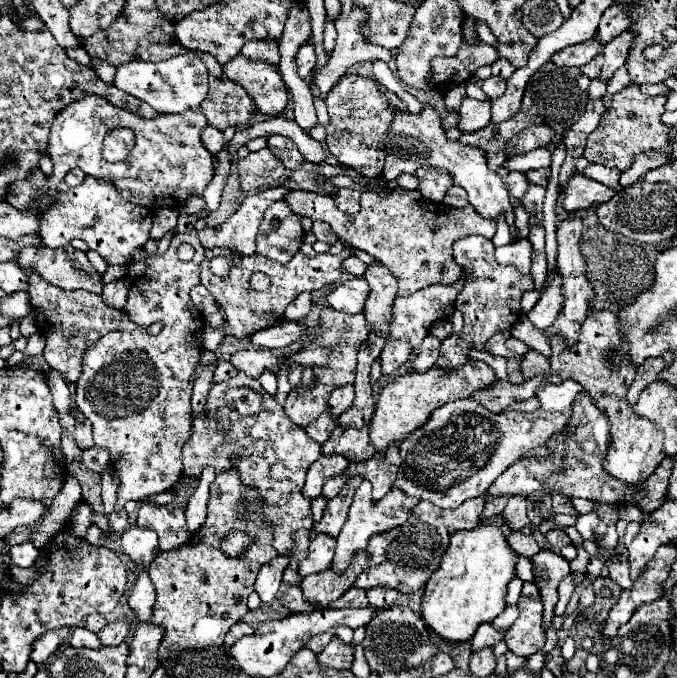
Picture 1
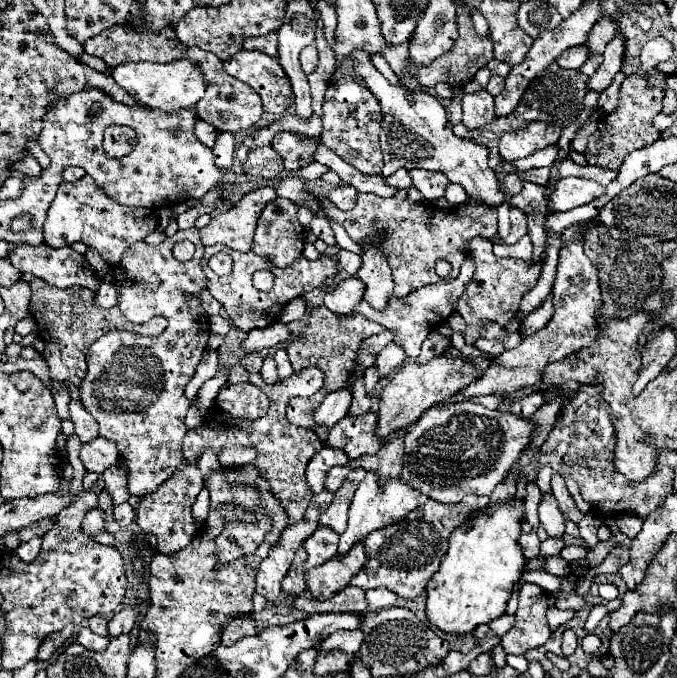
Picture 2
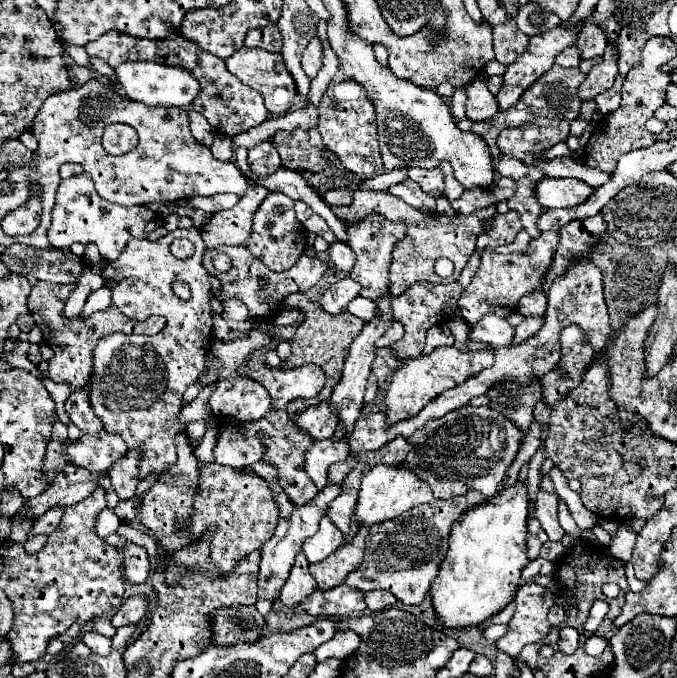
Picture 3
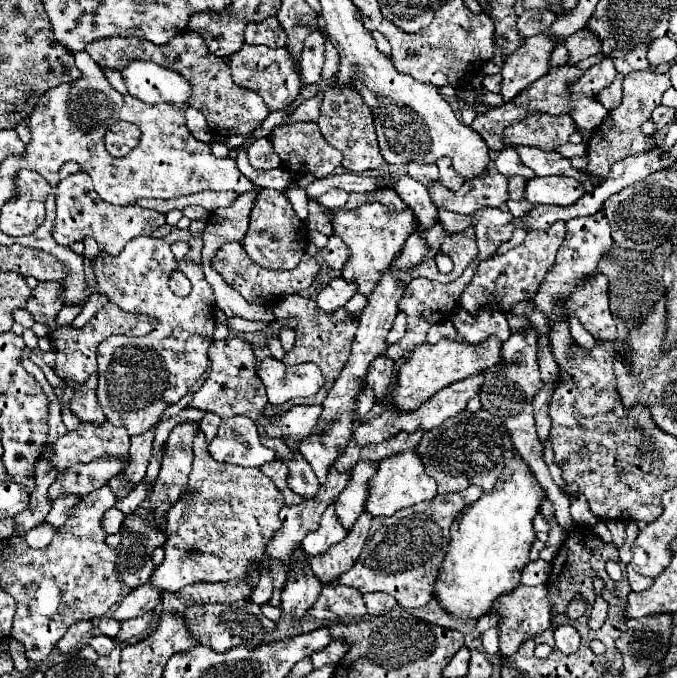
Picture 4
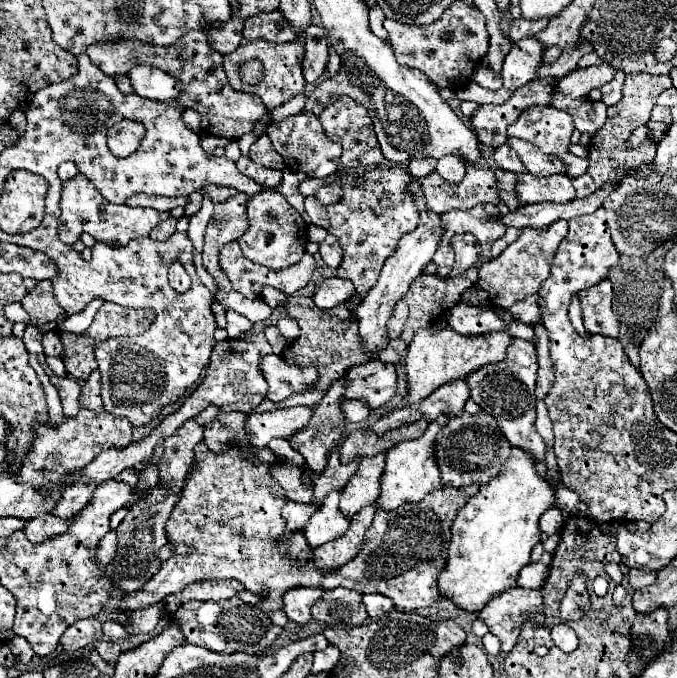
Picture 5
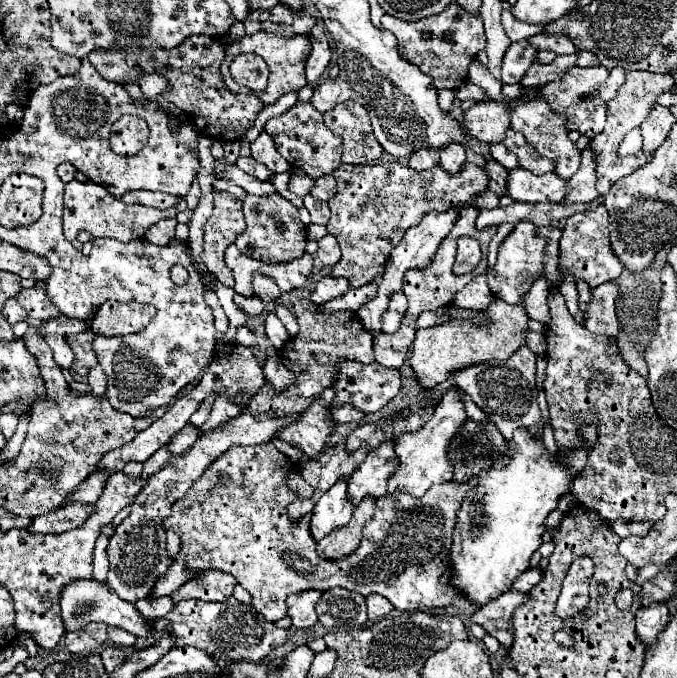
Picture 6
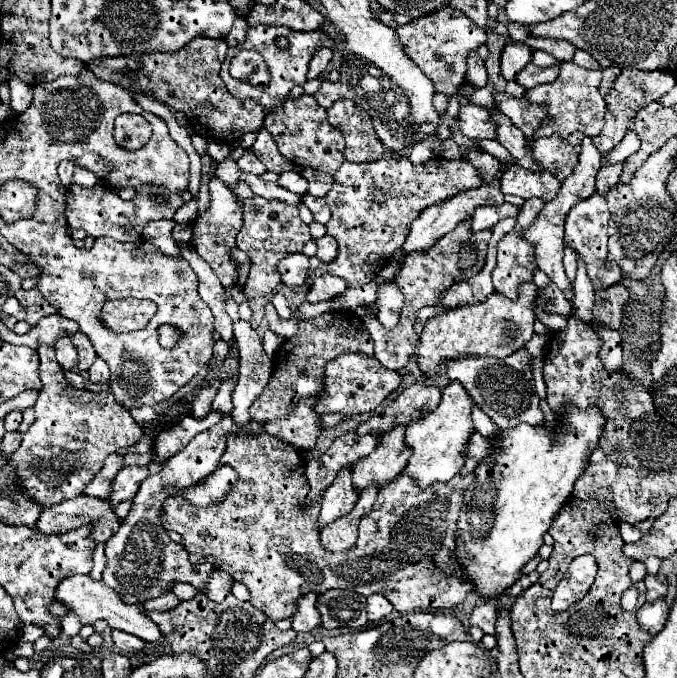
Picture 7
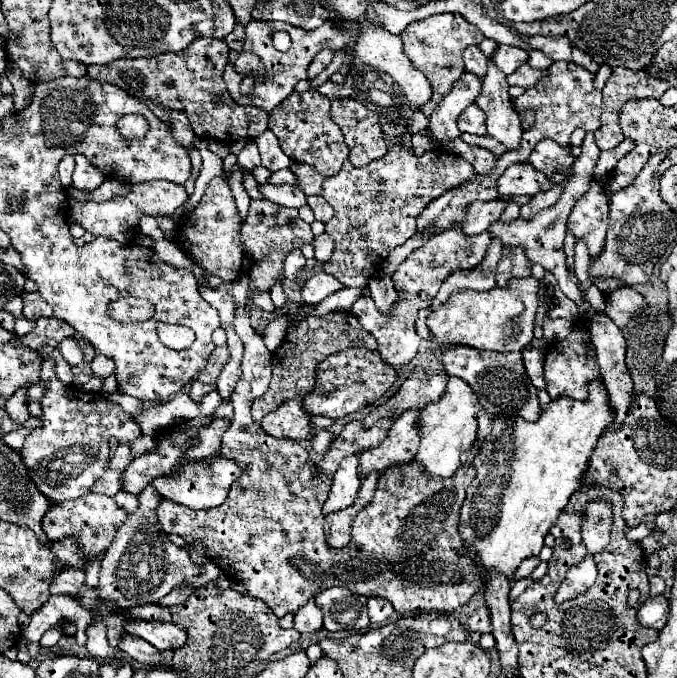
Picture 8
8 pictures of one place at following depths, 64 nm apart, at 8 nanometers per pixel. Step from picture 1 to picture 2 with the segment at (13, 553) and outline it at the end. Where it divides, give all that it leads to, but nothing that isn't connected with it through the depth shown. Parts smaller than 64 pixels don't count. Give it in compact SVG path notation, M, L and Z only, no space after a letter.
M36 536L36 538L32 538L32 540L24 542L24 544L20 544L20 546L16 548L16 554L18 554L24 562L32 562L32 558L38 556L40 546L42 546L42 542L40 542L40 538Z

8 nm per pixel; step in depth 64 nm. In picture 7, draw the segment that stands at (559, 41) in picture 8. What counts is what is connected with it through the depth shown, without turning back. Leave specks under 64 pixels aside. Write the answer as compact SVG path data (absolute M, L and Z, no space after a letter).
M528 36L528 40L524 40L526 46L530 46L532 50L544 50L548 54L552 54L558 62L568 62L574 56L576 46L568 44L566 40L554 40L554 38L538 38L538 36Z

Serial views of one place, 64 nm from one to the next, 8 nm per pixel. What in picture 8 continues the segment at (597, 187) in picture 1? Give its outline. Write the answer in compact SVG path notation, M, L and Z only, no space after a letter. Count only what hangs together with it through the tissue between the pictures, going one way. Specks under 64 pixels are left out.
M530 162L512 164L498 178L500 196L520 196L520 194L534 196L544 188L552 188L550 180L540 170L536 170Z

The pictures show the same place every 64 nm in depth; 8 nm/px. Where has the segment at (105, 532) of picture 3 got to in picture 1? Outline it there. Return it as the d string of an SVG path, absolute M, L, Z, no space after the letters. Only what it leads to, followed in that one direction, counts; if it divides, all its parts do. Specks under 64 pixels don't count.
M82 504L76 510L76 516L72 518L72 530L76 532L76 536L80 536L80 538L86 536L88 528L92 526L92 516L94 516L94 510L88 504Z

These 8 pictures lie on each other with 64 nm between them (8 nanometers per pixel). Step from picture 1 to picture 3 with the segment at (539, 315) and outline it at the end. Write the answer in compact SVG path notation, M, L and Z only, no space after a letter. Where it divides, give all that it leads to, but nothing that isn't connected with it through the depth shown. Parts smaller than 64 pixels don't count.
M526 318L526 320L516 328L516 336L512 338L512 344L510 344L510 346L518 346L518 344L522 344L524 340L532 338L532 336L540 330L540 324L542 324L540 318Z

